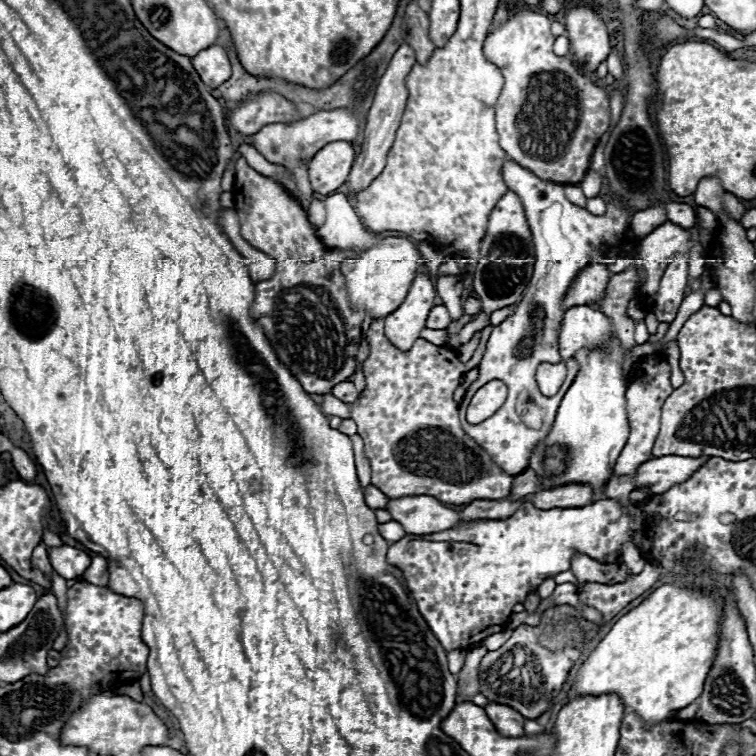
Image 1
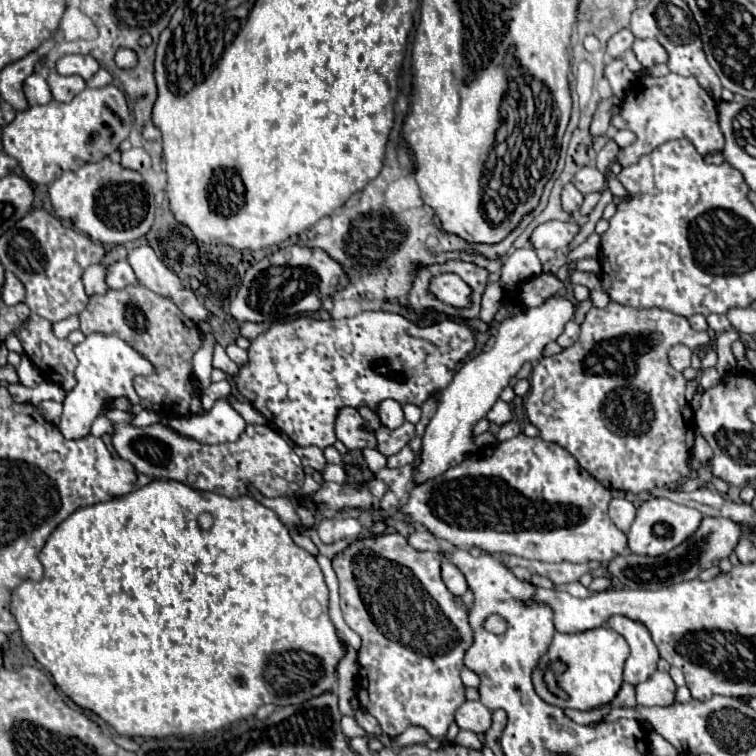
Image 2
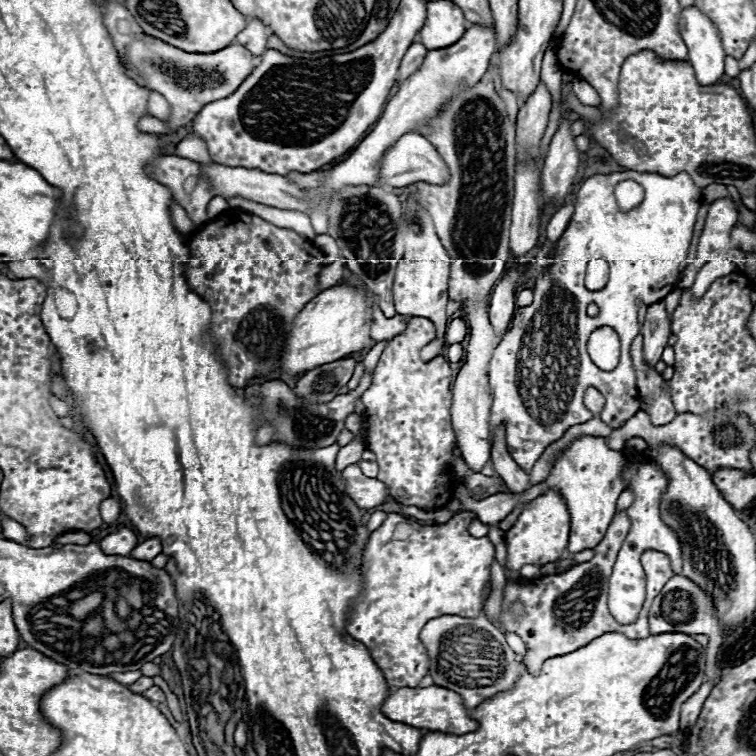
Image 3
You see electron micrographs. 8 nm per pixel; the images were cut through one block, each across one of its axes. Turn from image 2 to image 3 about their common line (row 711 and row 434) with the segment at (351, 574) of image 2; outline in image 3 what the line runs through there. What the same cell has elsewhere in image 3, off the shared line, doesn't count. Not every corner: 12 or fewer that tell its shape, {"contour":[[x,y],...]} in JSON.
{"contour":[[412,318],[378,360],[366,446],[396,502],[454,494],[452,368]]}

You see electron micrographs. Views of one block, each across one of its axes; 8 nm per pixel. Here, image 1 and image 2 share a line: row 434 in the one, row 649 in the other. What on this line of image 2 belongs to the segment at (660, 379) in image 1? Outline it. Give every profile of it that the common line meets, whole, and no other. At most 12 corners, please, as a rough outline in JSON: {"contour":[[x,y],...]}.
{"contour":[[624,616],[608,626],[624,636],[630,656],[624,682],[648,680],[660,660],[650,632]]}

